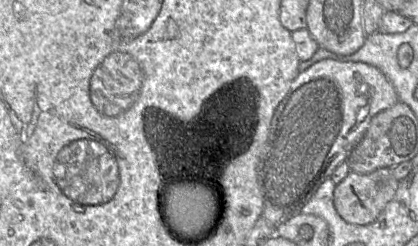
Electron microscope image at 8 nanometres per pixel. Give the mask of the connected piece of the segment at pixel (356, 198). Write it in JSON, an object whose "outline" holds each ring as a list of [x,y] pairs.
{"outline":[[[380,168],[369,174],[358,174],[350,171],[347,176],[335,186],[333,192],[334,207],[340,217],[354,225],[373,223],[386,205],[394,198],[399,181],[394,177],[391,168]]]}

